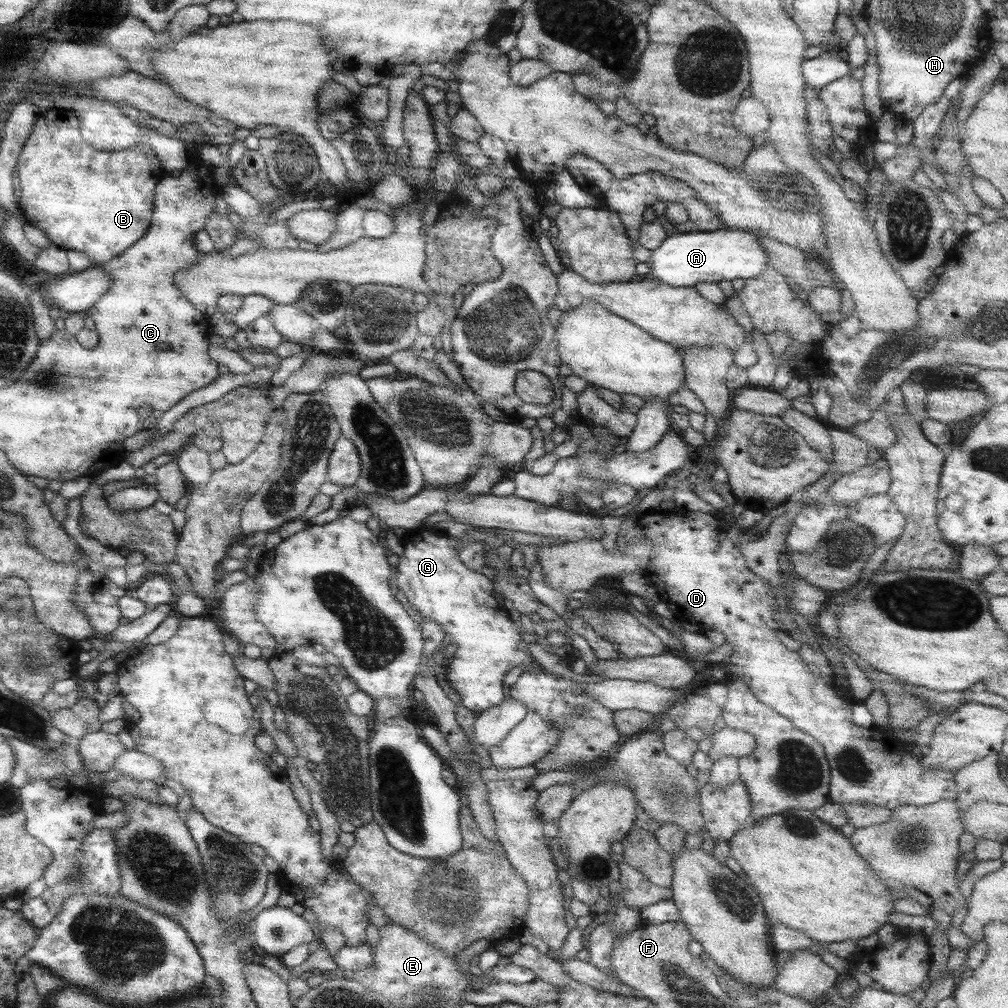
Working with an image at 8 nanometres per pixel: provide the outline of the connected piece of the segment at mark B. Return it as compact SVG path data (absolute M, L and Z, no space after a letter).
M52 109L36 118L19 158L20 208L28 223L40 228L59 248L83 252L94 266L116 258L146 234L155 190L160 180L168 176L155 152L143 142L120 151L94 150L82 140L78 117L62 109Z

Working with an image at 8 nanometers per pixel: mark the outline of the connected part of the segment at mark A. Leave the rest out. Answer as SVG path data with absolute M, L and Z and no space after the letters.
M738 229L697 231L666 237L651 255L650 273L654 279L675 287L694 287L698 282L732 281L736 278L758 278L769 267L769 256L759 238Z

